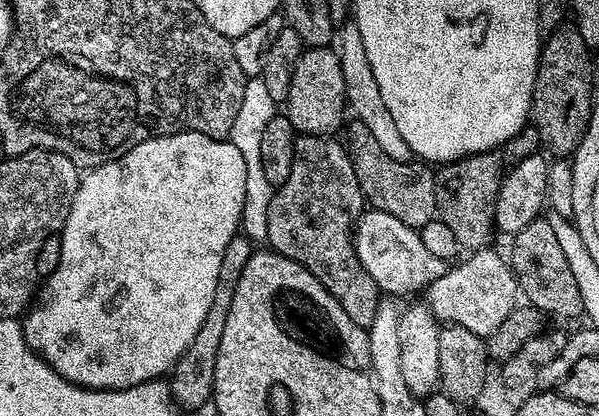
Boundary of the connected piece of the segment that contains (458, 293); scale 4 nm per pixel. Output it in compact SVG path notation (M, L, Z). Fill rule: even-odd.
M492 247L476 249L424 290L427 307L433 311L438 321L462 324L476 336L487 338L496 330L499 322L503 322L503 318L511 314L518 303L517 277L513 274L510 261L506 257L504 260L499 253L493 251Z

